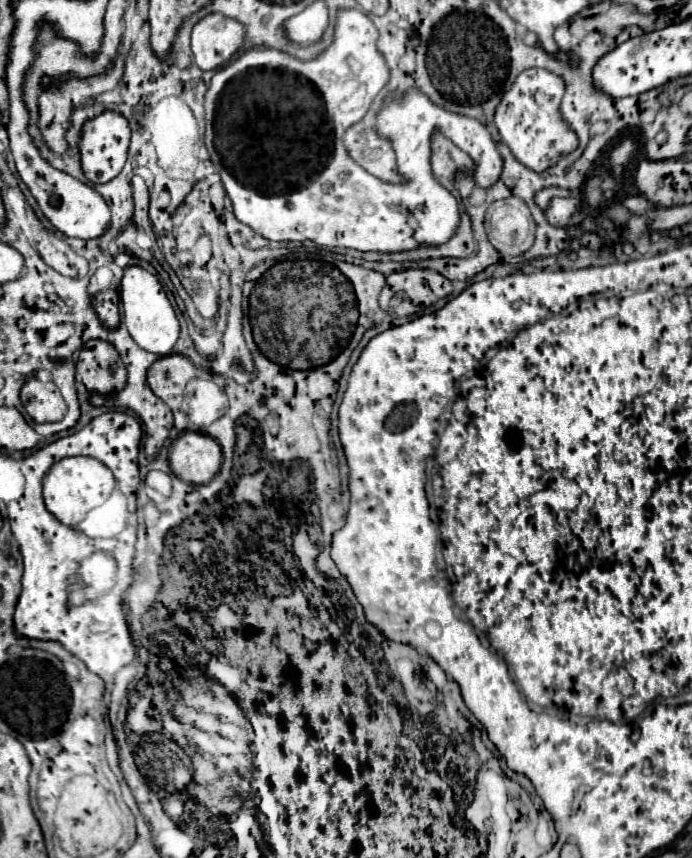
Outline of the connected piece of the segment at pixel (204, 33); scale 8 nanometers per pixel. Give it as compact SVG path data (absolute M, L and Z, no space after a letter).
M207 14L193 28L191 50L201 70L217 70L227 64L245 44L247 30L241 22L223 14Z

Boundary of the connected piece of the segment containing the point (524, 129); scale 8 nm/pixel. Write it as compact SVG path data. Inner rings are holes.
M543 68L521 72L513 88L503 96L495 112L495 124L501 140L511 148L513 156L533 172L543 172L559 162L561 156L577 150L579 144L555 144L555 132L561 132L561 98L565 84L559 76Z

